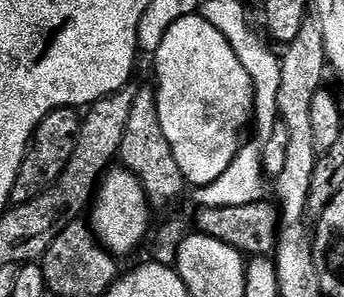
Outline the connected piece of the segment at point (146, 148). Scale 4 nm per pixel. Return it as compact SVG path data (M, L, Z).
M141 86L136 92L134 106L130 109L130 121L126 125L126 137L122 137L118 159L125 168L136 175L153 208L170 206L186 190L182 169L178 169L178 161L174 161L170 141L166 141L166 133L162 133L156 92L151 86Z

